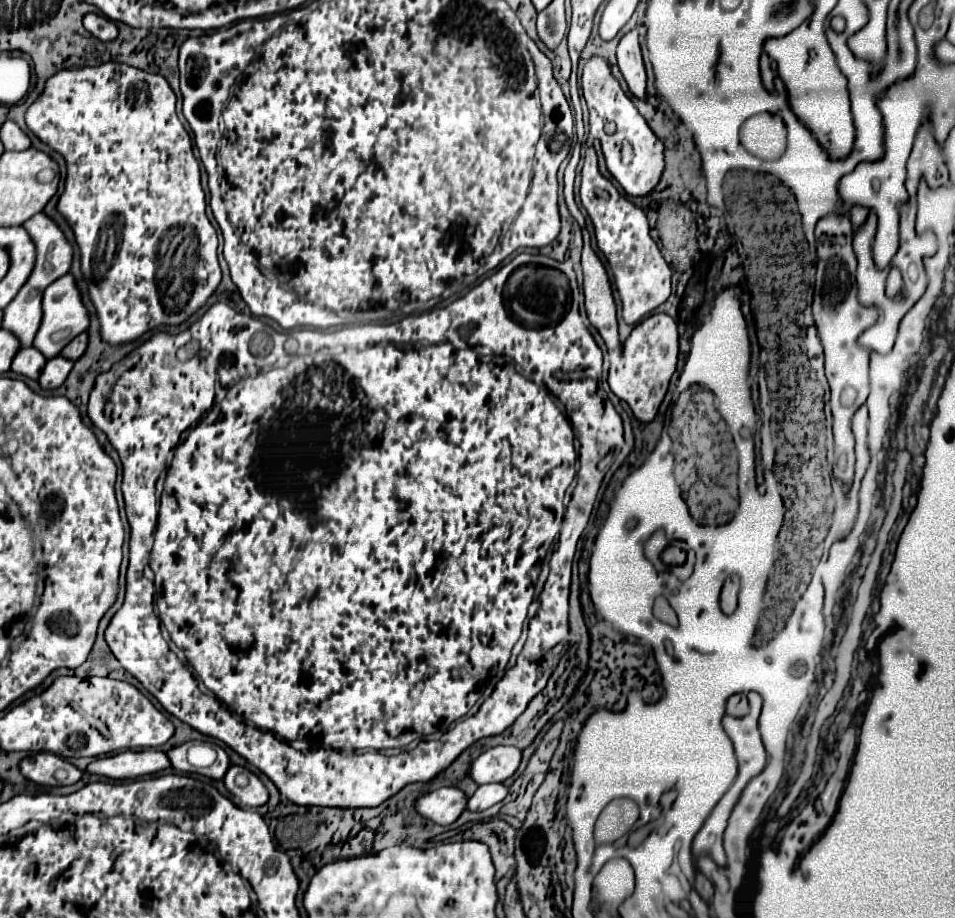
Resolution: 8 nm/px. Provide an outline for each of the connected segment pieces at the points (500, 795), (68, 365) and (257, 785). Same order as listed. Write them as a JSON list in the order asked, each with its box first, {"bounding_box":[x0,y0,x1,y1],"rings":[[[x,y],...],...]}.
[{"bounding_box":[467,783,509,811],"rings":[[[503,783],[479,785],[479,789],[475,791],[475,795],[469,799],[467,809],[469,809],[469,811],[485,811],[485,809],[493,807],[495,803],[503,801],[507,793],[509,793],[509,789],[507,789]]]},{"bounding_box":[39,357,73,389],"rings":[[[55,357],[49,359],[45,365],[45,371],[39,377],[39,383],[43,389],[57,389],[59,385],[63,385],[63,381],[67,379],[69,371],[73,369],[73,361],[65,359],[65,357]]]},{"bounding_box":[223,765,269,809],"rings":[[[237,765],[229,767],[223,782],[234,797],[234,802],[242,809],[261,807],[269,799],[267,787],[261,783],[257,775],[253,775],[245,767],[237,767]]]}]

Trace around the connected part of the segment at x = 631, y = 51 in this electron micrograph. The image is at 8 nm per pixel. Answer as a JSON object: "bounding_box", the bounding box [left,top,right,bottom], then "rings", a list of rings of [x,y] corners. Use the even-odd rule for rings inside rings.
{"bounding_box":[617,31,647,101],"rings":[[[629,31],[621,37],[617,47],[617,63],[629,85],[629,91],[645,101],[647,99],[647,73],[641,55],[641,31]]]}

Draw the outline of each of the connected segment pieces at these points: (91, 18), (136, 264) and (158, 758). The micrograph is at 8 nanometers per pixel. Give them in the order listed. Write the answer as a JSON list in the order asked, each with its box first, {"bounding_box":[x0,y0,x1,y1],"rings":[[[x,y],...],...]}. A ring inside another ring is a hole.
[{"bounding_box":[83,13,117,41],"rings":[[[89,13],[89,15],[85,15],[83,25],[85,25],[85,29],[87,29],[93,37],[97,37],[97,39],[101,39],[101,41],[113,41],[113,39],[117,37],[117,25],[115,25],[111,19],[103,17],[103,15]]]},{"bounding_box":[27,63,221,345],"rings":[[[103,63],[99,67],[83,67],[83,69],[63,69],[57,75],[53,75],[47,85],[43,95],[33,103],[27,111],[27,125],[29,129],[51,149],[61,153],[67,161],[67,181],[65,181],[65,191],[57,203],[57,209],[67,217],[75,231],[75,239],[80,250],[81,271],[87,279],[89,297],[97,309],[97,317],[101,323],[101,333],[103,339],[111,345],[127,343],[143,335],[147,329],[159,327],[159,325],[181,325],[189,315],[193,315],[205,301],[213,295],[221,281],[221,269],[217,263],[217,233],[213,225],[209,223],[206,215],[206,199],[199,179],[199,161],[193,157],[192,140],[189,133],[181,125],[175,113],[175,93],[169,87],[169,83],[161,75],[145,73],[141,69],[123,65],[123,63]]]},{"bounding_box":[89,749,171,779],"rings":[[[143,749],[143,751],[125,751],[113,757],[97,759],[89,765],[89,773],[105,775],[111,779],[135,779],[169,767],[171,767],[169,757],[163,751]]]}]

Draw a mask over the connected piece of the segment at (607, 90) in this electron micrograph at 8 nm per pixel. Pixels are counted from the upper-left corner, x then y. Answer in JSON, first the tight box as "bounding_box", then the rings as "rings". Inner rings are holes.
{"bounding_box":[581,55,665,197],"rings":[[[593,55],[585,63],[581,89],[583,89],[583,97],[585,97],[589,111],[589,134],[586,146],[589,143],[593,145],[595,139],[601,141],[605,165],[627,195],[631,195],[631,197],[649,195],[657,187],[657,183],[661,181],[661,175],[663,175],[663,169],[665,169],[665,159],[663,159],[665,145],[655,137],[651,127],[639,115],[639,111],[635,109],[631,99],[625,95],[619,81],[613,77],[609,63],[603,57]],[[623,141],[633,143],[635,157],[629,165],[623,165],[623,161],[621,161],[621,143]]]}

